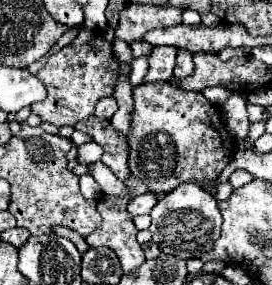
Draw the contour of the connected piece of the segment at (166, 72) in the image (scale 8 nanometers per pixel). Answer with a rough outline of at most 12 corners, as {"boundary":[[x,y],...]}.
{"boundary":[[155,46],[149,54],[149,72],[143,82],[173,76],[175,46]]}

